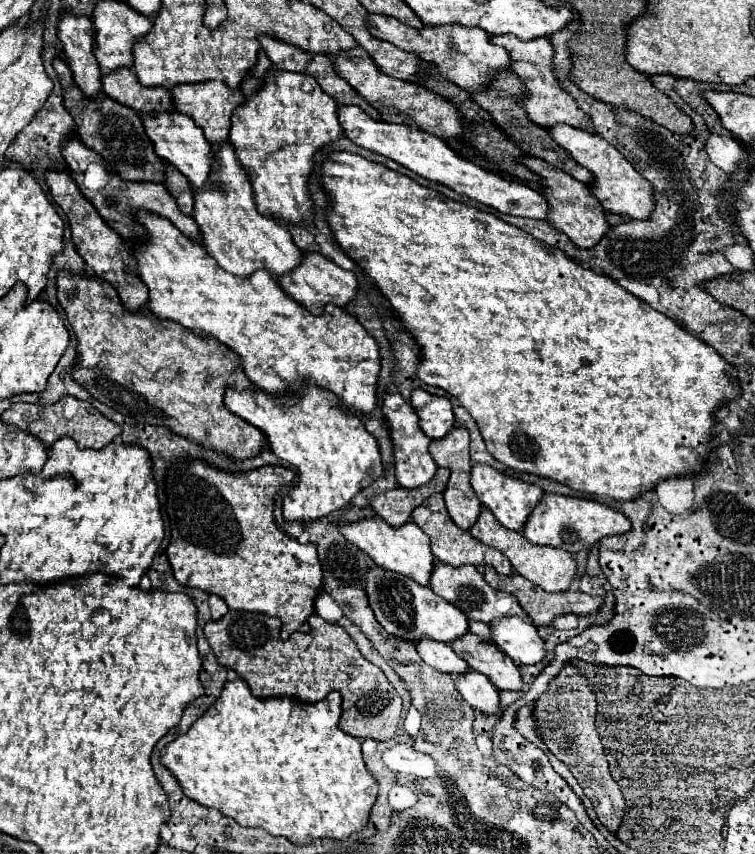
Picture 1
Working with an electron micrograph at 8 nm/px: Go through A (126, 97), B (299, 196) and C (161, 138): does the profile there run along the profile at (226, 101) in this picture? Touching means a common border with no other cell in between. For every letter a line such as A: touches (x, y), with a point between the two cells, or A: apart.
A: touches (171, 99)
B: touches (230, 117)
C: touches (196, 124)

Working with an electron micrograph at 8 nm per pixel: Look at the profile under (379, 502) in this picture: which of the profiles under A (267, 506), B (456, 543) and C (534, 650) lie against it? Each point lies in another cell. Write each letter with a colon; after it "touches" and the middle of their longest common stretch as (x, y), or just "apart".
A: apart
B: touches (423, 502)
C: apart

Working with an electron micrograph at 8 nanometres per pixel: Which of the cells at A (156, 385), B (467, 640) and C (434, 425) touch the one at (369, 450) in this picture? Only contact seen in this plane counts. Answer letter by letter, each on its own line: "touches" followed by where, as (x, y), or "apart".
A: touches (238, 415)
B: apart
C: apart

